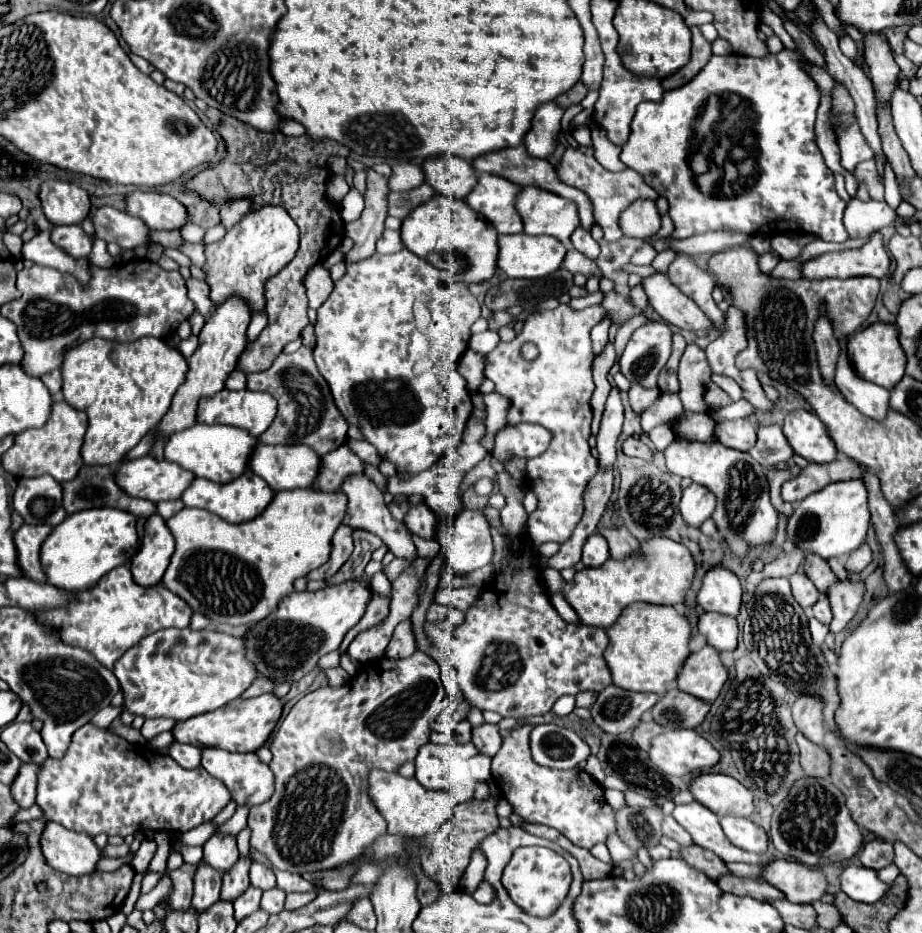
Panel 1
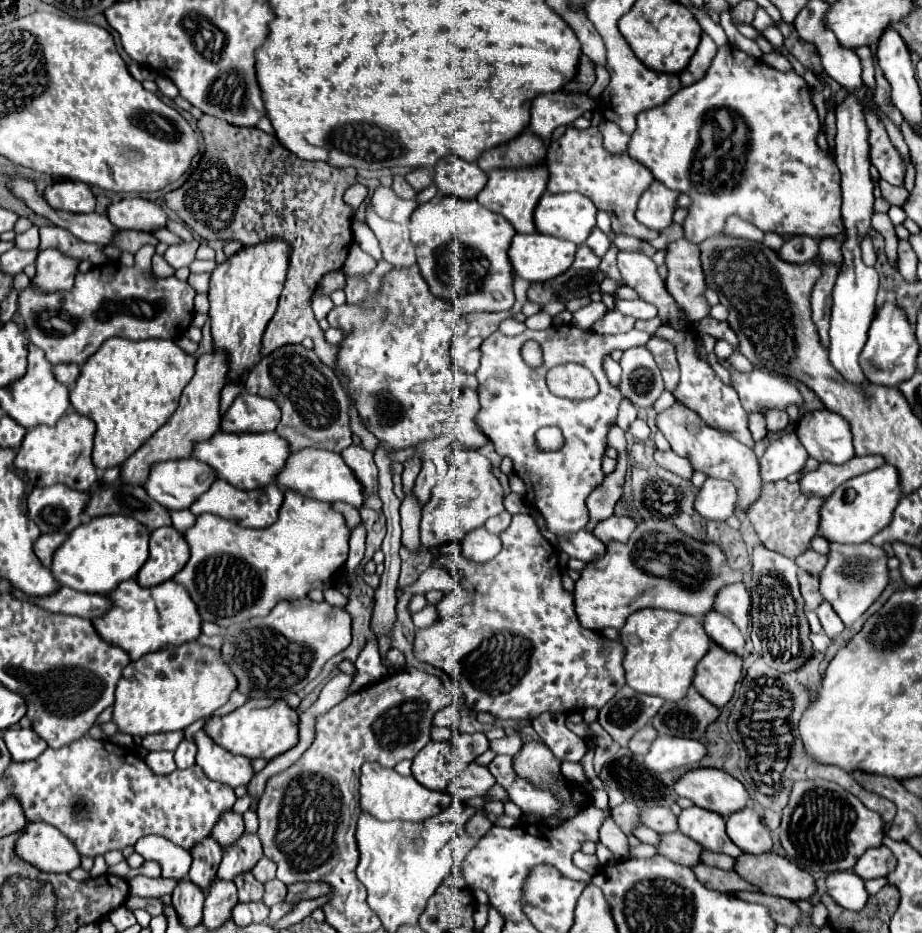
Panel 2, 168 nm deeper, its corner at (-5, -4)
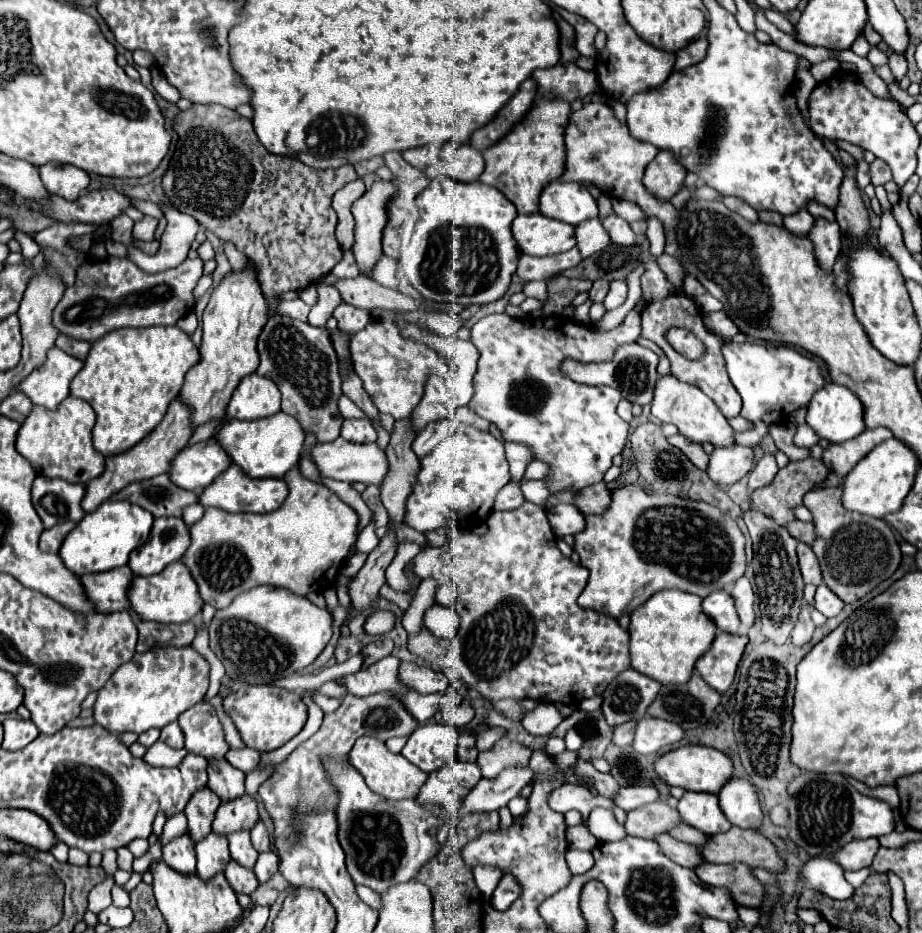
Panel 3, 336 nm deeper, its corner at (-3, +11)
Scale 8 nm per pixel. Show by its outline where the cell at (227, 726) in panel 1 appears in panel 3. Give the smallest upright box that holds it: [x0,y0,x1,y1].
[224,686,306,752]

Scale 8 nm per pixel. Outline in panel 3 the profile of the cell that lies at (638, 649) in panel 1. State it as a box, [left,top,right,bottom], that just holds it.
[630,590,716,684]

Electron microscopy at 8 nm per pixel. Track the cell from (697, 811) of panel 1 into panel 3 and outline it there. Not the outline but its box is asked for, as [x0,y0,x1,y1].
[678,792,732,834]

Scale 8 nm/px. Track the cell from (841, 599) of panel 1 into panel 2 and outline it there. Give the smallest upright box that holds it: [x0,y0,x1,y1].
[820,543,888,627]

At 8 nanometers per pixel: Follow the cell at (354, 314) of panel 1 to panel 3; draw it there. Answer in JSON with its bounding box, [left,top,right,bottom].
[350,320,444,420]

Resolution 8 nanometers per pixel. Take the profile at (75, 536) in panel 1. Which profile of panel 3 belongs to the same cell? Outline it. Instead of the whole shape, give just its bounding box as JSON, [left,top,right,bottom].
[60,500,154,576]

